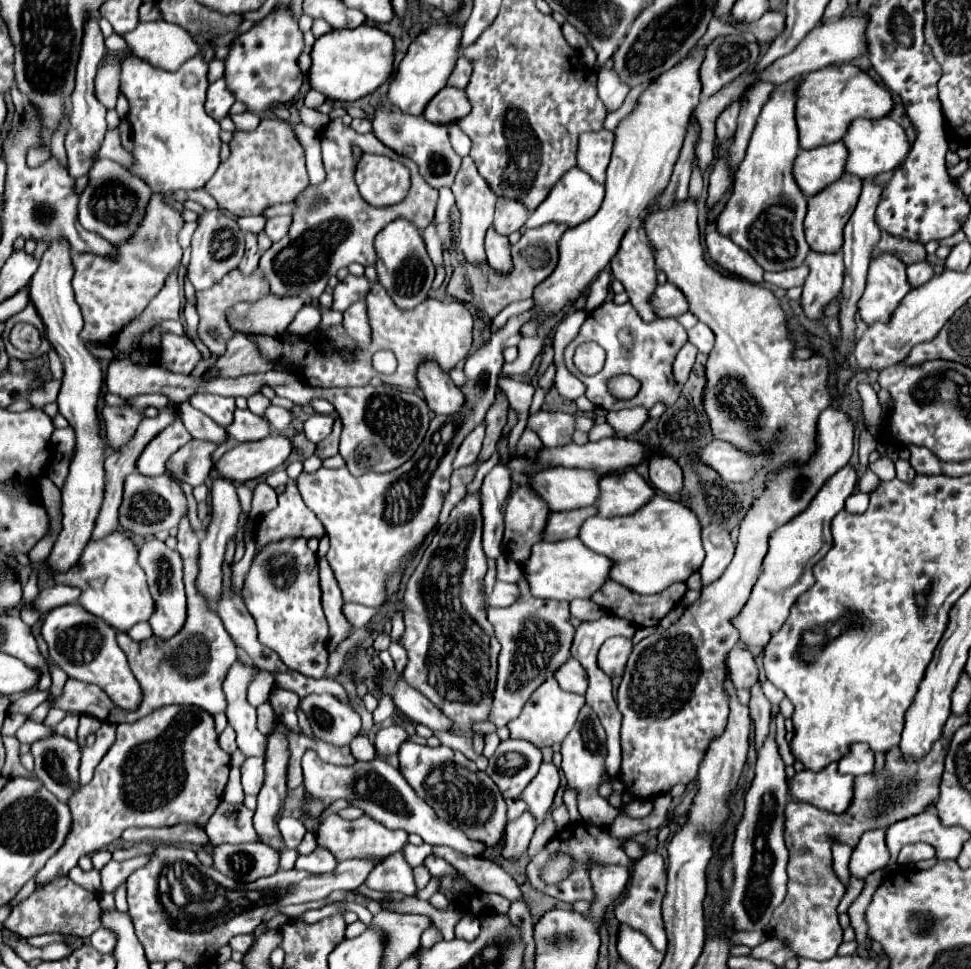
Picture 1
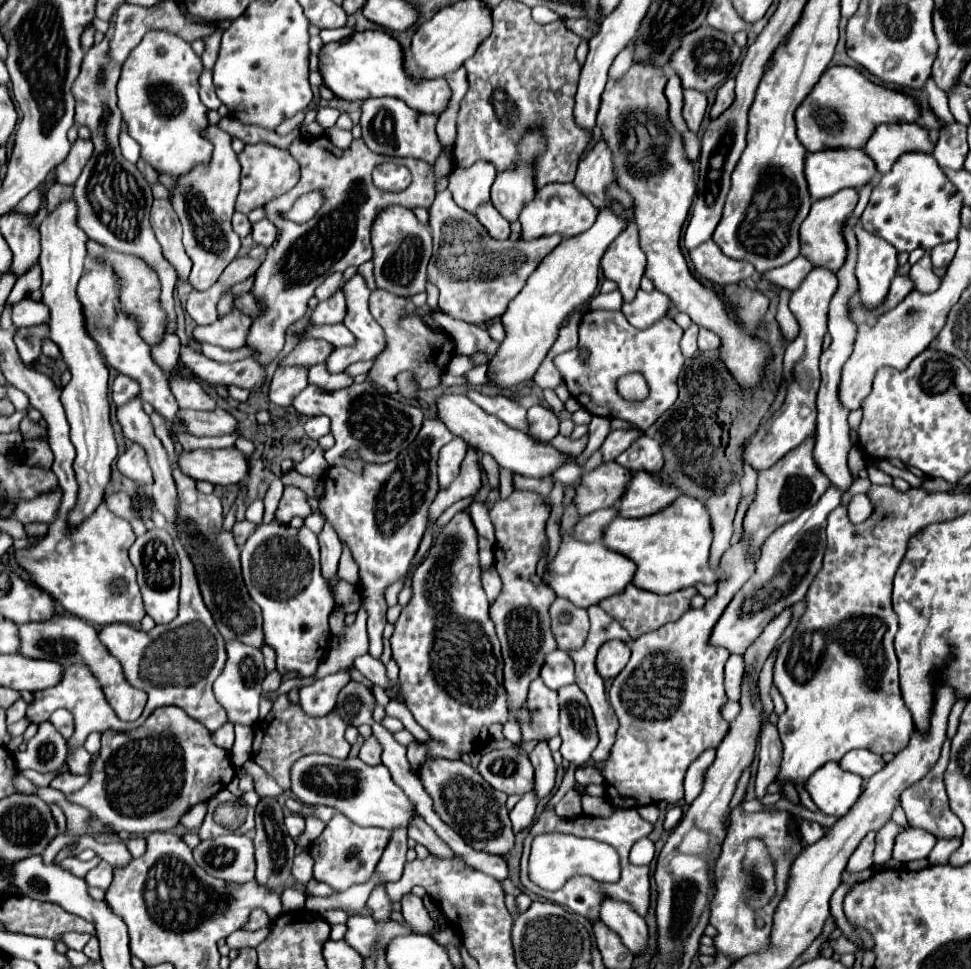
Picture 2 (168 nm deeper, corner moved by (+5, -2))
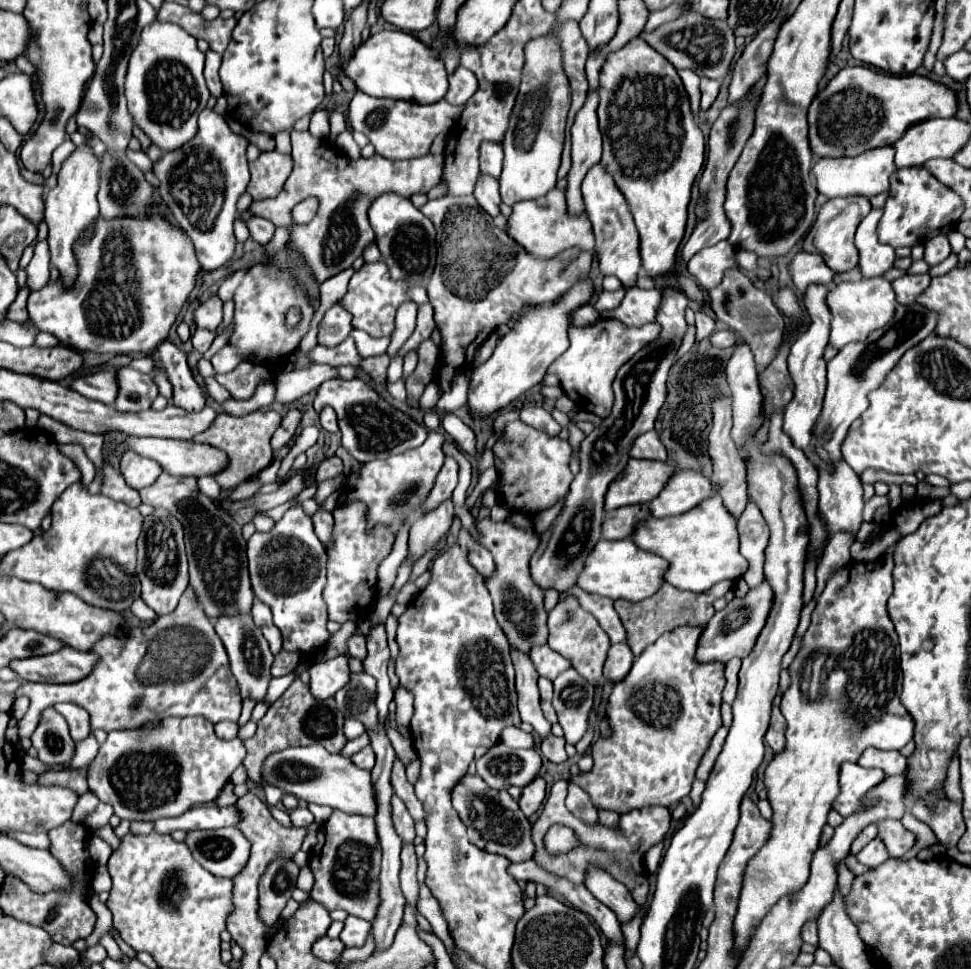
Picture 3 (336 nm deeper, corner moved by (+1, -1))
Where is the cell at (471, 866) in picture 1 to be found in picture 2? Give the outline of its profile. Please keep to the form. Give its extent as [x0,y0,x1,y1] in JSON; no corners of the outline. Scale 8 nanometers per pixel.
[408,814,452,858]

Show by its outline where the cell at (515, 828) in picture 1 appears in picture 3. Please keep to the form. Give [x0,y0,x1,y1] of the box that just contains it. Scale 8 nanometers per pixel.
[518,777,546,817]

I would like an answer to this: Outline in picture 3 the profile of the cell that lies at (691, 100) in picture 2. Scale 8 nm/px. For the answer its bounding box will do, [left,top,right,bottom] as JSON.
[700,77,720,111]

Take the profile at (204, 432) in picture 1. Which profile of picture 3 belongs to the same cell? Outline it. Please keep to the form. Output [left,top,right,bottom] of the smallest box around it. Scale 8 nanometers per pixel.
[28,217,200,355]

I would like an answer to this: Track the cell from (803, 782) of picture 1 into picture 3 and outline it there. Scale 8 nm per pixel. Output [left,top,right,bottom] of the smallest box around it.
[832,763,884,817]

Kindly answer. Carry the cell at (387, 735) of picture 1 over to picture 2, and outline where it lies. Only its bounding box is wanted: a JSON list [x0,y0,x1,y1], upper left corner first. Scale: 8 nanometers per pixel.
[358,738,380,766]

